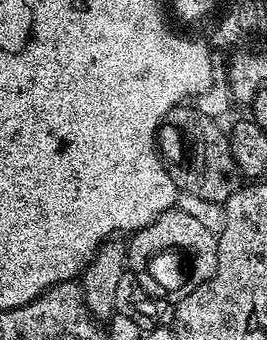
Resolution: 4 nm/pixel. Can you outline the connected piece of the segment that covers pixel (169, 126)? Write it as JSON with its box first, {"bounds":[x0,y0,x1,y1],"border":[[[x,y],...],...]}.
{"bounds":[156,105,244,204],"border":[[[197,105],[173,106],[158,125],[156,145],[172,184],[183,194],[200,196],[200,200],[212,200],[225,204],[228,196],[243,185],[244,179],[238,173],[238,165],[232,156],[230,139],[225,129],[218,127],[214,118],[209,118]]]}

